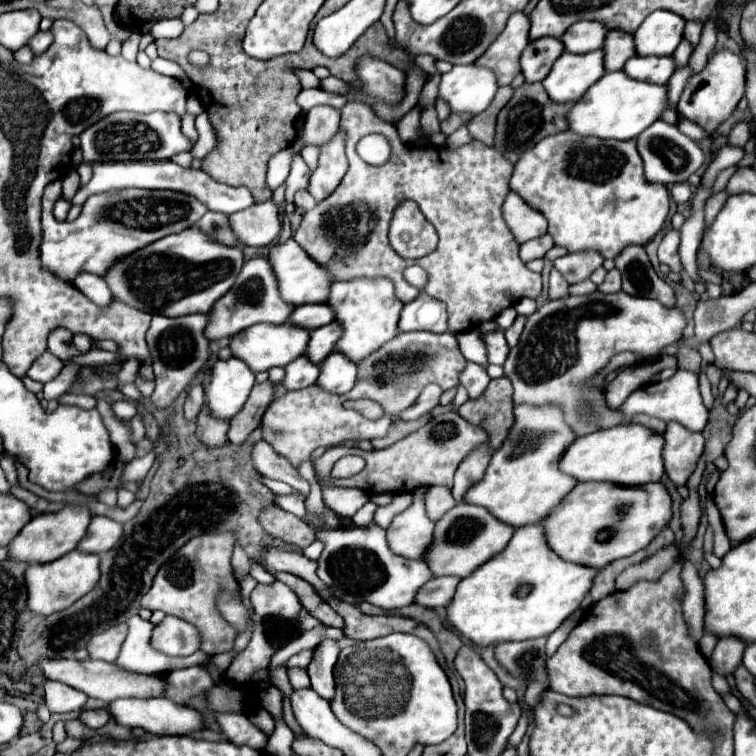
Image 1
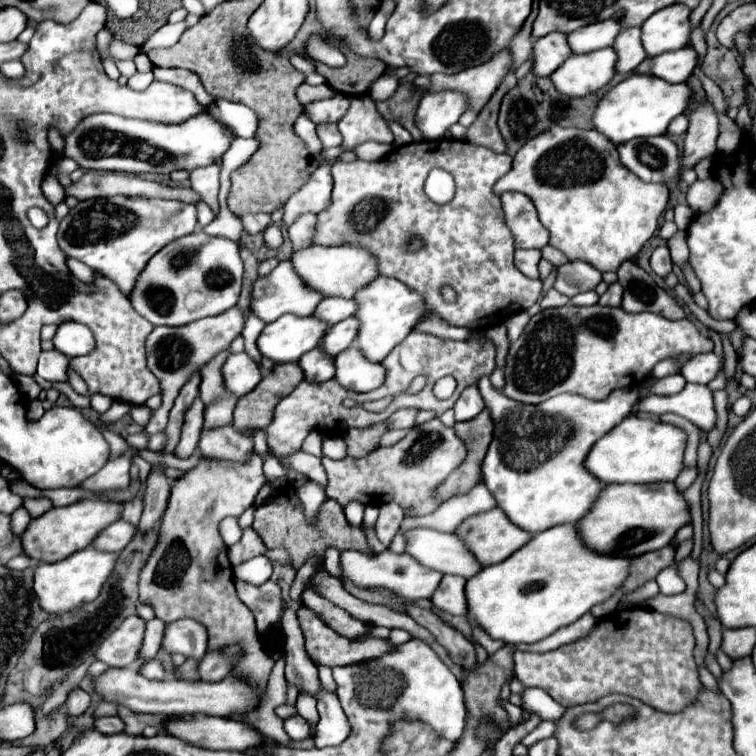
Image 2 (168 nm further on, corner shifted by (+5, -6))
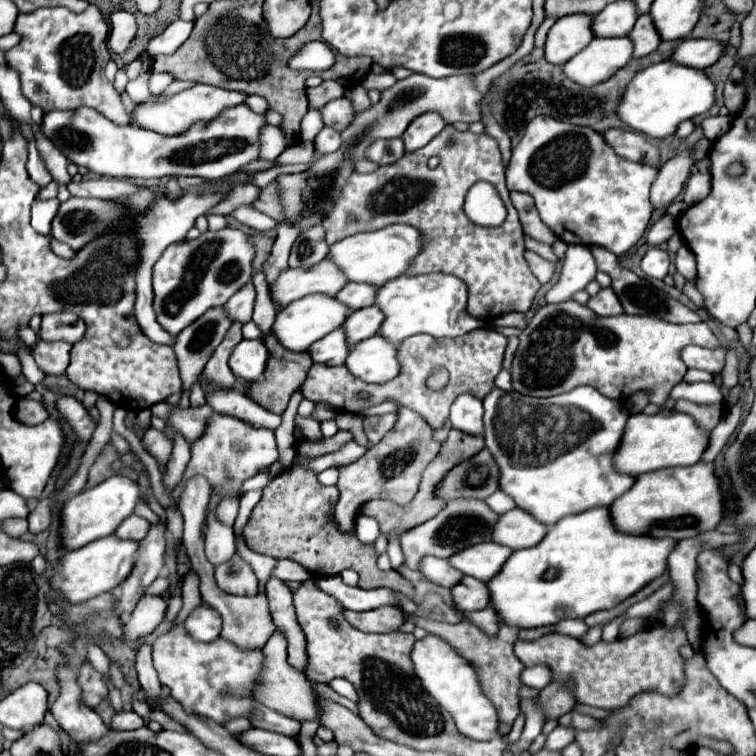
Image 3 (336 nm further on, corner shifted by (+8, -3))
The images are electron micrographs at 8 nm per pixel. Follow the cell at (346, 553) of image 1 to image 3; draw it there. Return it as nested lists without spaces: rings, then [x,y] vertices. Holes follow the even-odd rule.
[[[424,557],[420,561],[420,571],[432,583],[436,583],[440,587],[448,587],[448,589],[458,585],[464,577],[464,573],[454,569],[448,559],[438,559],[438,557]]]

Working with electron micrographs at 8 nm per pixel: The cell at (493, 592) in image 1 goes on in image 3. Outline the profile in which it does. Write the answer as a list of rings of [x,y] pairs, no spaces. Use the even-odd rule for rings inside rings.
[[[610,507],[588,509],[584,513],[570,515],[554,523],[540,545],[514,551],[504,563],[504,569],[492,581],[488,581],[492,605],[502,621],[518,629],[556,625],[564,619],[582,619],[590,613],[616,607],[618,603],[646,587],[650,581],[658,579],[666,571],[668,555],[676,549],[676,545],[678,541],[672,541],[670,537],[640,537],[618,531],[612,523]]]

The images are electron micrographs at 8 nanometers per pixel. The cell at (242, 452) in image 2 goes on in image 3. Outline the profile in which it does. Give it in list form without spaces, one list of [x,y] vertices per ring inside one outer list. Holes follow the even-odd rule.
[[[162,401],[162,403],[152,405],[150,411],[152,411],[154,417],[160,417],[160,419],[168,421],[180,435],[184,435],[184,439],[188,443],[196,441],[204,433],[206,421],[212,415],[212,407],[208,403],[202,405],[200,409],[192,409],[192,407],[180,409],[176,405],[170,405],[170,403]]]

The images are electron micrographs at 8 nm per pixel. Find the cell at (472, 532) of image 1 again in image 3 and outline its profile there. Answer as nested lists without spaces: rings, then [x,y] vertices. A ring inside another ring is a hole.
[[[512,509],[504,513],[492,531],[492,541],[510,549],[524,549],[538,545],[548,533],[548,525],[536,521],[524,509]]]

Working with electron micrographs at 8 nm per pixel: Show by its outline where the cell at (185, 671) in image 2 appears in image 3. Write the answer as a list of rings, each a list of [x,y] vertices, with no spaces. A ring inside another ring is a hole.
[[[174,625],[168,633],[154,641],[154,667],[158,671],[160,685],[170,689],[170,695],[184,705],[186,713],[208,717],[220,725],[236,717],[246,717],[256,729],[296,737],[300,731],[300,721],[260,705],[252,695],[252,683],[262,671],[262,663],[262,649],[246,651],[232,645],[230,641],[224,641],[222,637],[212,643],[192,641],[182,625]]]

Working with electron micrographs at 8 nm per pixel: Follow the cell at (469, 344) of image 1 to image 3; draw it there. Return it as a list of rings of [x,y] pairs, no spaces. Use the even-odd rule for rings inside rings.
[[[582,385],[570,393],[548,399],[494,389],[488,393],[488,397],[484,397],[484,409],[484,439],[500,467],[500,489],[508,493],[520,509],[532,513],[546,525],[554,525],[558,519],[574,513],[610,505],[636,481],[634,475],[620,473],[614,467],[614,453],[620,447],[624,425],[630,413],[624,403],[608,401],[608,397],[600,395],[594,387]]]

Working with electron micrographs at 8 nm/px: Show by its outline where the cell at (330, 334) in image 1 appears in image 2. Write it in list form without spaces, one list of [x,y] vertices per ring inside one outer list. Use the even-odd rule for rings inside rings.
[[[347,318],[347,320],[331,326],[319,346],[323,346],[323,352],[327,352],[329,356],[337,356],[339,352],[343,352],[345,348],[349,348],[353,344],[353,340],[357,336],[357,328],[359,328],[359,322],[353,318]]]

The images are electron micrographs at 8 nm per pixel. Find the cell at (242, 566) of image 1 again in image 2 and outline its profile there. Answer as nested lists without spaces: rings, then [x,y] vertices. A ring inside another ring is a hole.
[[[225,518],[219,528],[221,528],[223,542],[227,546],[233,546],[233,544],[237,544],[241,540],[241,528],[239,528],[239,524],[237,524],[235,518]]]

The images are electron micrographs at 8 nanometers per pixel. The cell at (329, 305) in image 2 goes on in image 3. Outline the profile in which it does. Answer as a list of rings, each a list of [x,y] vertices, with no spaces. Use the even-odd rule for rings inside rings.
[[[348,283],[348,285],[338,293],[338,299],[340,299],[342,303],[346,303],[352,311],[356,311],[356,309],[374,305],[374,301],[376,301],[376,291],[378,291],[378,287],[368,285],[368,283]]]

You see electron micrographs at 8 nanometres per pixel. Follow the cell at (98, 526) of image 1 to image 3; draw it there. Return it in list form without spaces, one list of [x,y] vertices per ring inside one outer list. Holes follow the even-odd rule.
[[[130,515],[128,519],[122,521],[122,525],[116,529],[116,535],[122,539],[134,539],[134,541],[142,541],[148,531],[150,531],[150,521],[138,515]]]

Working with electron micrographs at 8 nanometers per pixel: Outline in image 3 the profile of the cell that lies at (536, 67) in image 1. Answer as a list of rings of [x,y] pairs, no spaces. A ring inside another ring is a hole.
[[[588,15],[560,17],[548,31],[548,39],[544,45],[546,61],[554,65],[564,65],[576,53],[580,53],[580,49],[584,49],[592,39],[594,39],[592,17]]]

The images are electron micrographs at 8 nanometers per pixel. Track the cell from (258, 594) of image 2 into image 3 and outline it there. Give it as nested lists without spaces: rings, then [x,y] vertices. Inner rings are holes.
[[[234,555],[230,561],[216,567],[216,583],[232,595],[256,595],[258,591],[254,571],[240,555]]]

